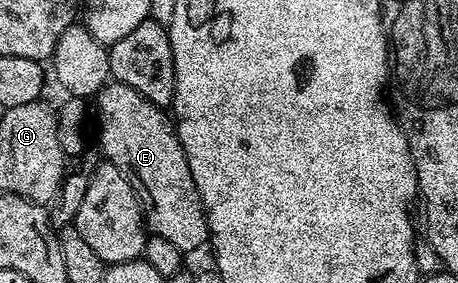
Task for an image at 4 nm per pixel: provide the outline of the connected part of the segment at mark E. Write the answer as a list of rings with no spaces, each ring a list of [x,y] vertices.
[[[117,82],[107,83],[96,97],[98,103],[98,144],[105,163],[116,166],[132,186],[142,205],[144,224],[153,235],[172,242],[184,254],[197,250],[210,238],[210,227],[202,199],[192,182],[188,158],[184,158],[182,143],[174,121],[159,105],[144,94]]]

